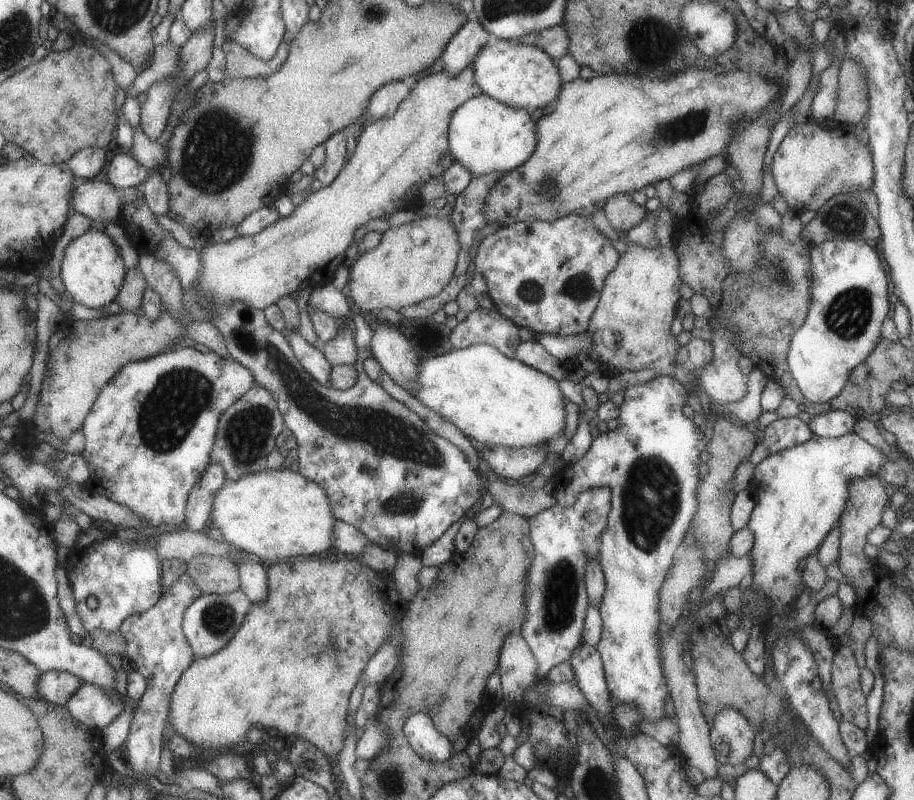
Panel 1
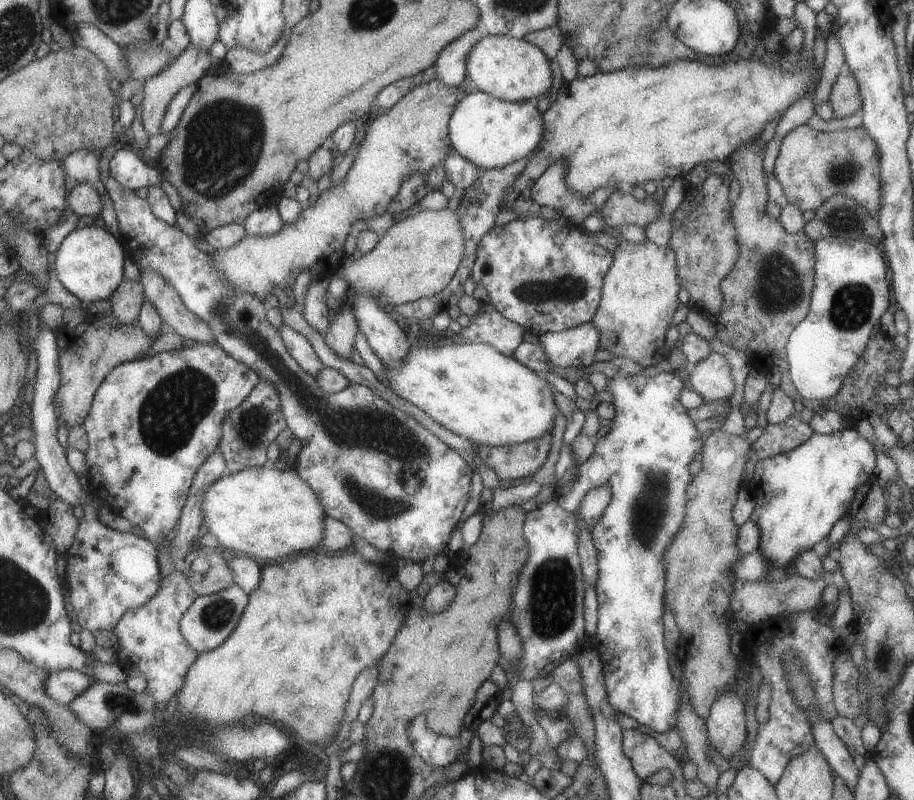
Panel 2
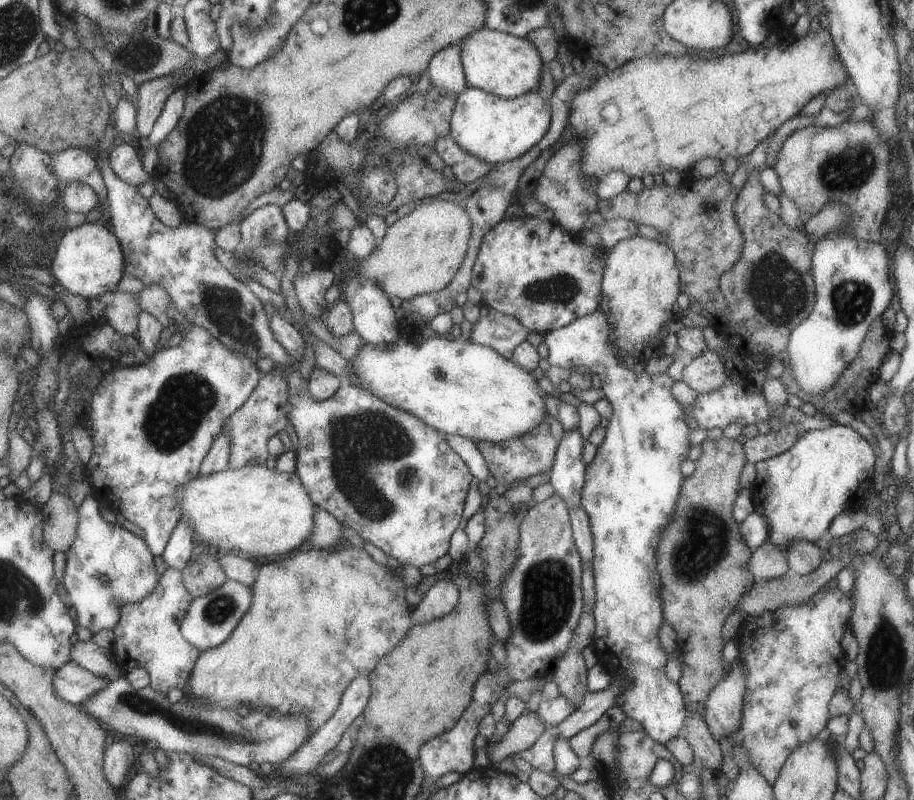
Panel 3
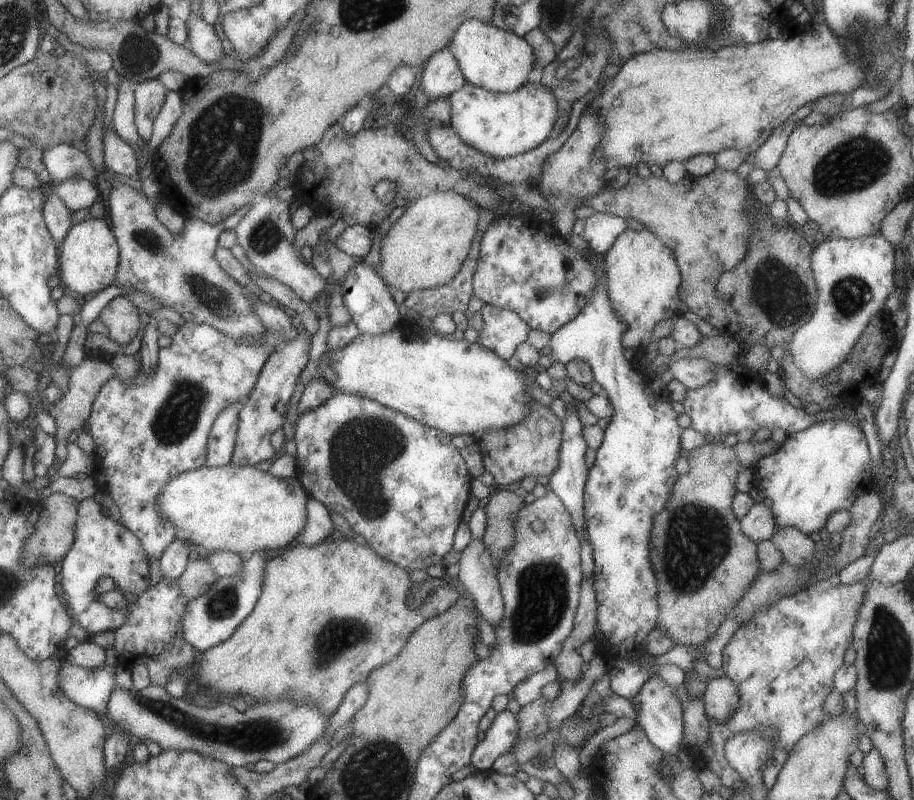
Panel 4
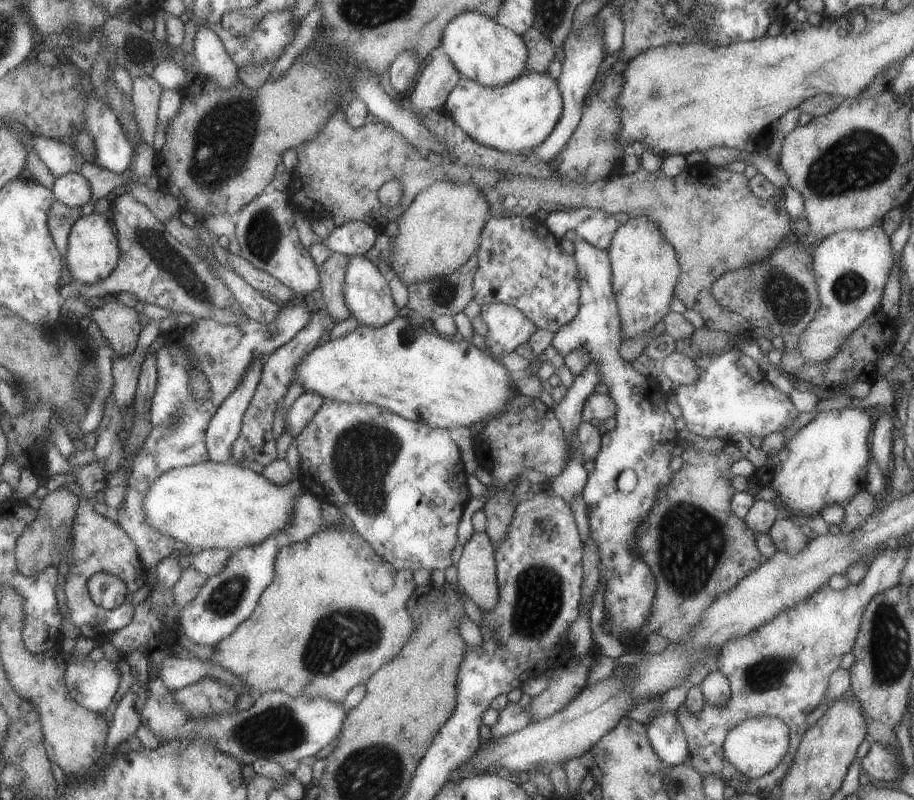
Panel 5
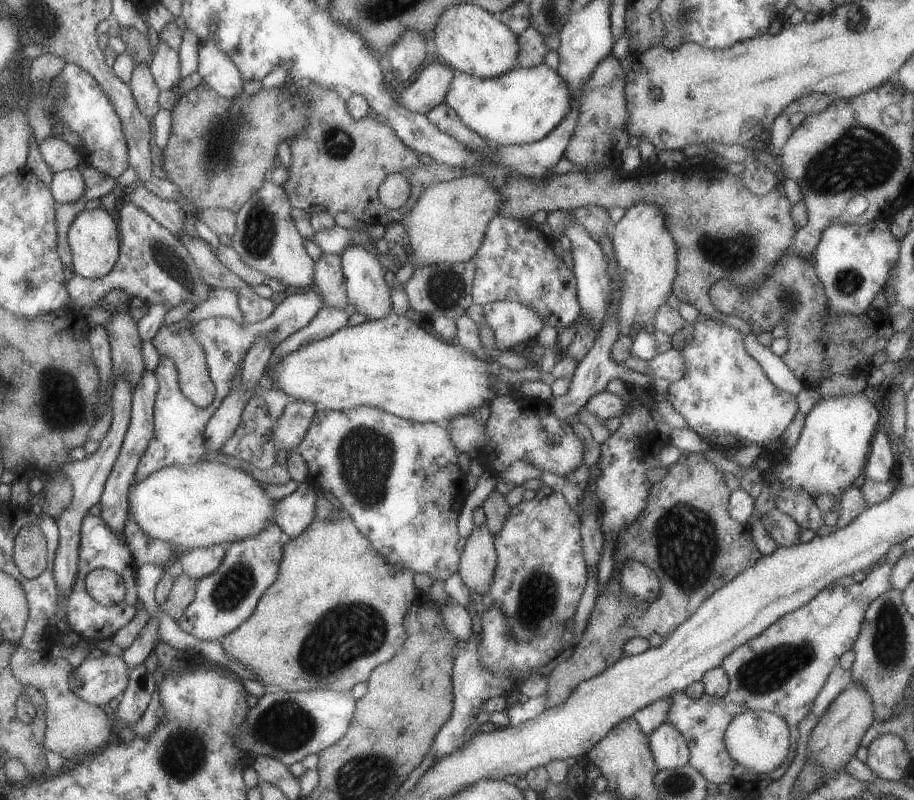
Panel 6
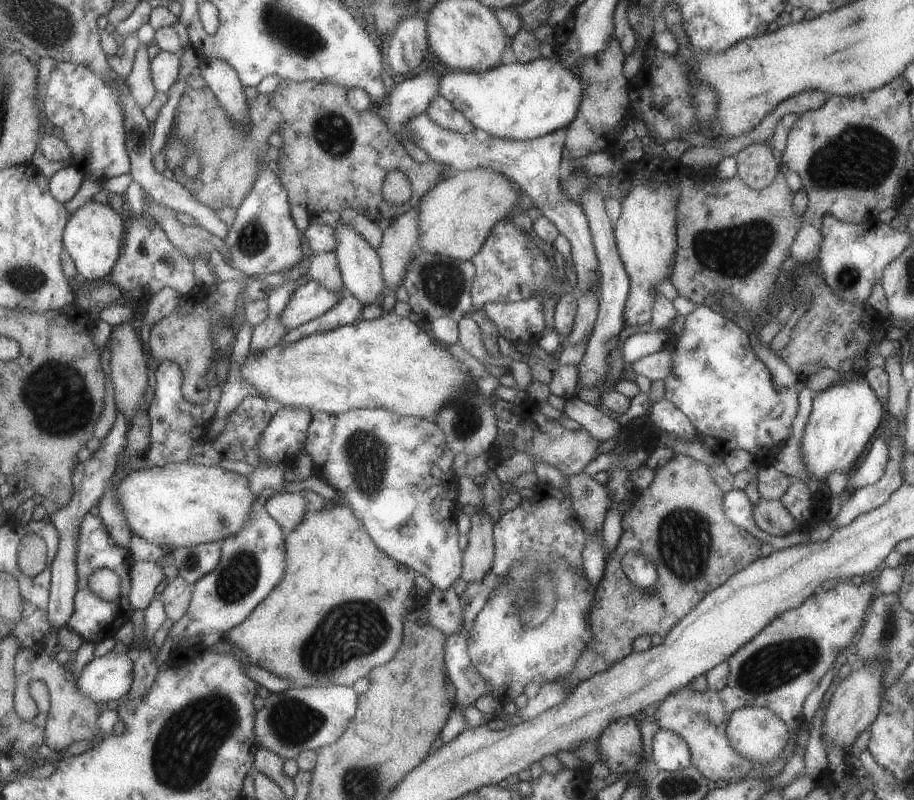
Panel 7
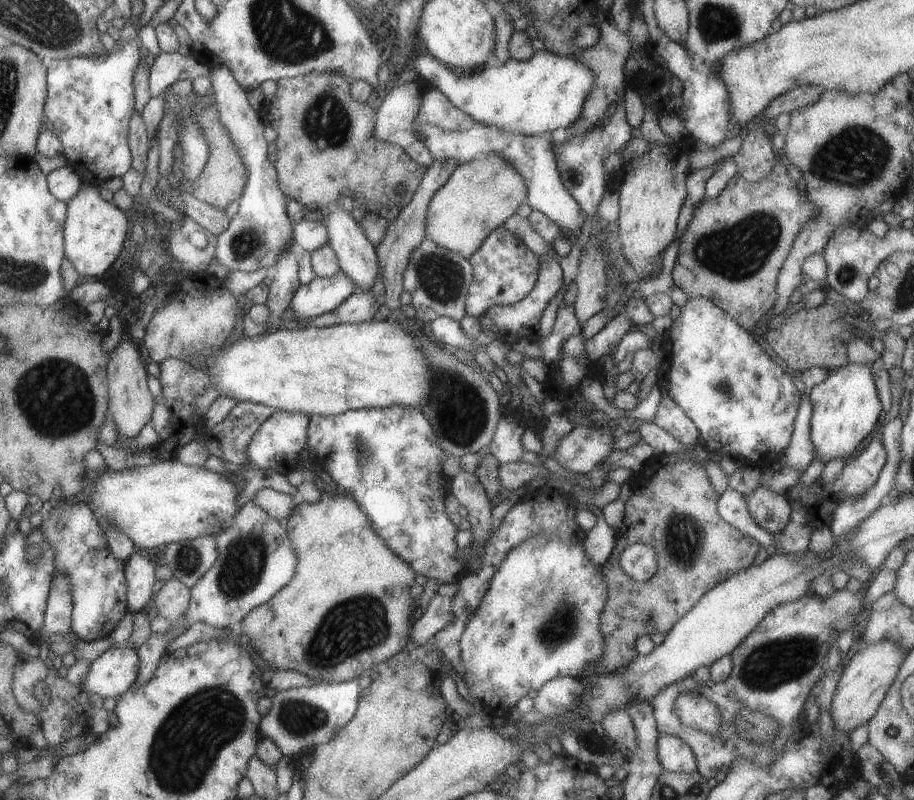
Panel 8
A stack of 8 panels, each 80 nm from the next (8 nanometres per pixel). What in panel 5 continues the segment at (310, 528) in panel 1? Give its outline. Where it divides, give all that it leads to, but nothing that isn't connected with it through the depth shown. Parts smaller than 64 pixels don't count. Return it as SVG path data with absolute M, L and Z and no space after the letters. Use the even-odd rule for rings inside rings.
M205 461L190 467L177 467L161 473L147 489L142 507L145 522L152 529L170 536L171 540L189 544L192 548L227 549L235 551L246 546L259 544L268 536L286 532L292 517L296 496L303 490L297 476L287 484L273 484L261 473L235 465L234 462L214 463Z

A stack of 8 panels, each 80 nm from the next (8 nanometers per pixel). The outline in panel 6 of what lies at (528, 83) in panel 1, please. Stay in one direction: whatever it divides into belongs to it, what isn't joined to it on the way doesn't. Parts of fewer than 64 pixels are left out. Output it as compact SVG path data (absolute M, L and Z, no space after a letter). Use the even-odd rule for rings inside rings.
M469 3L451 5L442 12L431 37L435 43L437 58L456 72L485 80L517 68L513 65L519 52L517 34L499 22L497 16L478 6Z

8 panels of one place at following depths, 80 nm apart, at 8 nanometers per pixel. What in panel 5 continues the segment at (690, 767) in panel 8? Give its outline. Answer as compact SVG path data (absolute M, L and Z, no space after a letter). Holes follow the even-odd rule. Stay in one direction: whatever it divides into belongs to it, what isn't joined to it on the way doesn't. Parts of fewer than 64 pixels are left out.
M676 710L653 715L644 727L651 748L664 764L673 768L687 763L686 738L676 719Z

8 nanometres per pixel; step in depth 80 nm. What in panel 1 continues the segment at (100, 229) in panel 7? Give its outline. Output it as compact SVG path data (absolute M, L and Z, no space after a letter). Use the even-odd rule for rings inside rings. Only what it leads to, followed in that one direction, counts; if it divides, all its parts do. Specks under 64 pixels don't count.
M87 230L65 247L64 257L59 265L59 276L65 292L73 302L87 308L101 309L116 300L126 268L113 243L104 232Z

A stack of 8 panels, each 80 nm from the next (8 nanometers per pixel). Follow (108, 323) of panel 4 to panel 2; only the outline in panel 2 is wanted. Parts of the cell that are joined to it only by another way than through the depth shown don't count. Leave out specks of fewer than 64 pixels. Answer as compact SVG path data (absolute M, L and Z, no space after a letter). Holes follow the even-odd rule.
M123 279L108 298L111 314L115 315L121 324L134 323L144 299L140 280Z

